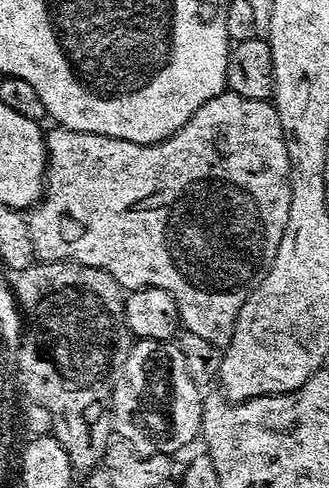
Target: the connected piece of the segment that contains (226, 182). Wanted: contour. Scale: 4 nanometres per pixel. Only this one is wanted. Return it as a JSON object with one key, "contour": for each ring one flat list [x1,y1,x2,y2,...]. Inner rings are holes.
{"contour":[[231,91,219,93,214,99,210,99,206,103,202,103,202,107,198,107,196,114,186,122,177,133,166,138,165,141,158,141,154,145,143,145,142,143,130,143,126,139,114,139,106,135,94,135,86,131,74,131,63,127,53,128,53,133,47,134,47,174,46,184,43,196,36,202,34,208,27,214,28,226,30,227,30,237,34,239,34,249,37,258,40,261,77,261,80,265,89,265,90,267,98,267,102,271,106,271,109,275,120,284,121,289,131,291,133,289,161,289,166,291,176,300,176,306,180,312,180,319,183,328,187,332,194,335,202,335,202,339,208,340,210,343,221,347,227,345,231,339,232,333,236,330,236,320,240,314,240,308,246,303,246,299,256,290,256,284,264,278,270,271,270,267,274,263,274,255,278,255,278,243,282,243,282,235,286,231,286,219,290,215,290,175,292,168,290,167,290,159,288,158,288,148,286,147,286,139,284,138,284,128,276,114,276,106,271,100,259,101,258,99,246,99,242,95]]}

